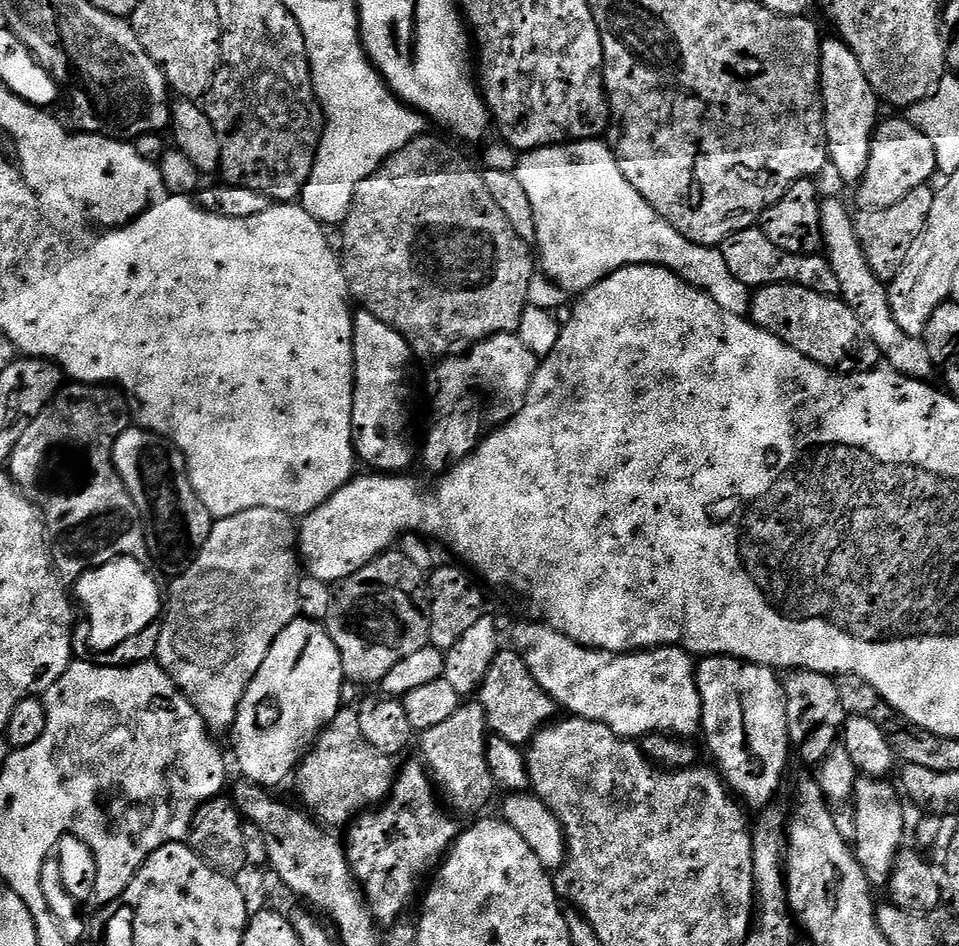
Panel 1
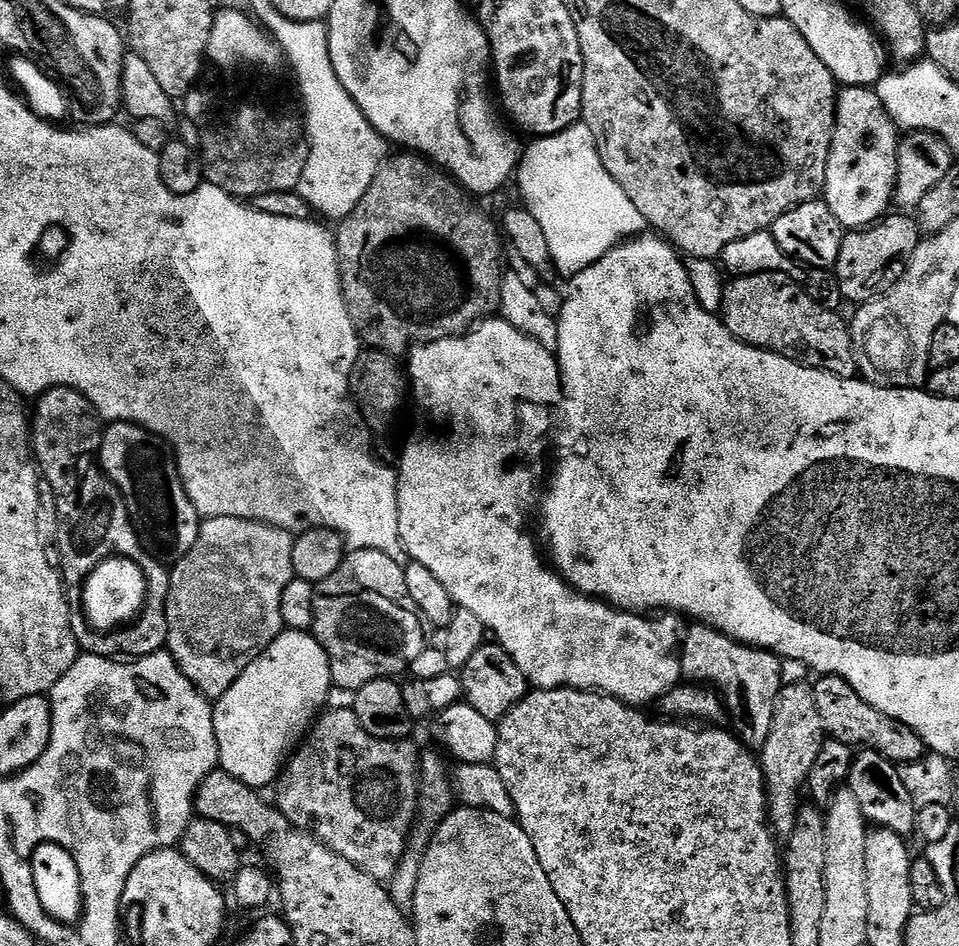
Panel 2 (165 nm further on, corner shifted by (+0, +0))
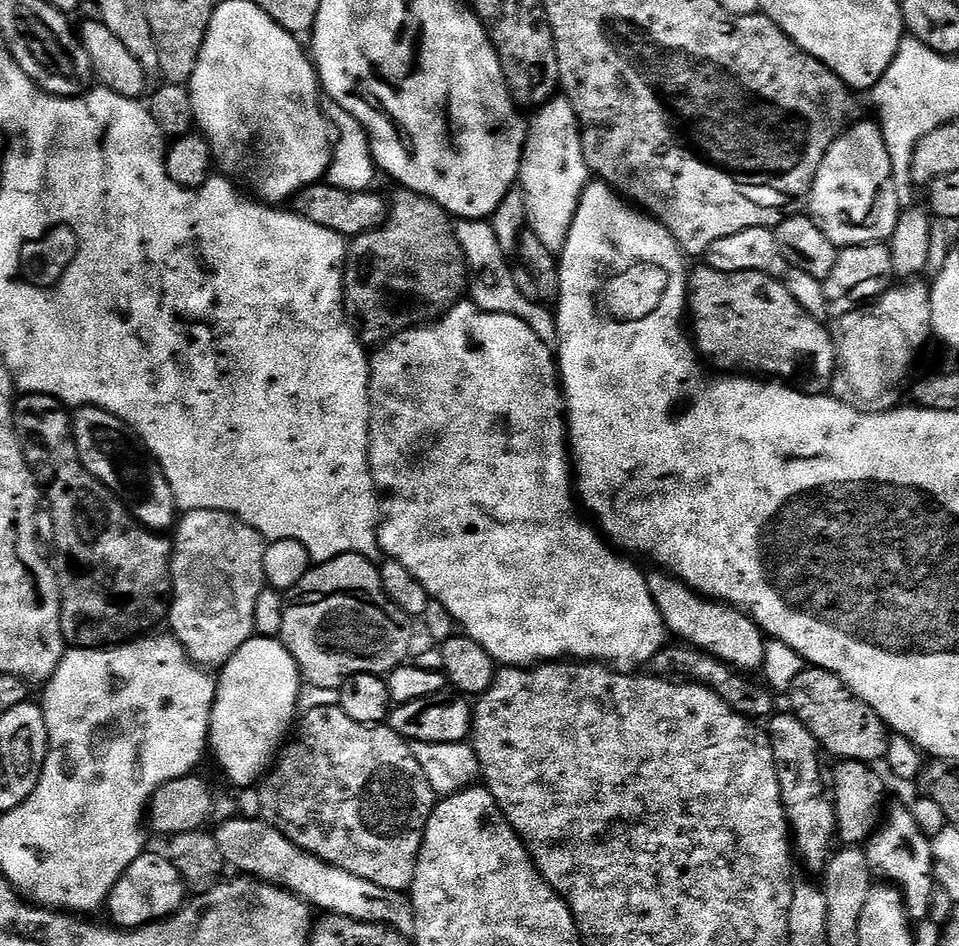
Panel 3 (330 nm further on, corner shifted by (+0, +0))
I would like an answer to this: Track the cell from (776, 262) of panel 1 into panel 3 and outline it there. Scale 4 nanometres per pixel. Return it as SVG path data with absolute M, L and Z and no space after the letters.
M747 228L738 230L738 234L730 234L730 238L718 238L714 246L710 246L706 253L707 267L723 272L764 272L767 276L773 276L775 280L781 280L794 294L798 301L811 316L817 320L827 321L830 305L824 285L821 280L806 274L806 270L796 268L788 261L788 256L782 250L775 231L770 228Z

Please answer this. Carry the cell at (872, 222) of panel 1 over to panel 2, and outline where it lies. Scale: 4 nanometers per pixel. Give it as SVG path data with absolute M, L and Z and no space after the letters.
M885 215L874 224L859 230L848 230L844 233L842 250L838 250L838 262L834 275L840 295L852 306L859 306L876 296L883 296L902 278L908 268L908 260L914 254L922 239L919 223L911 215Z

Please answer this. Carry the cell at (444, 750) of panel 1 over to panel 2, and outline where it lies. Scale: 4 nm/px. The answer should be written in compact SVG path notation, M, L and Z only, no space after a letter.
M425 751L421 755L420 793L416 803L416 820L412 824L412 831L408 833L408 848L398 862L398 870L394 870L394 874L386 881L394 906L398 906L398 910L405 914L411 913L414 906L414 894L418 890L418 874L422 874L422 862L432 836L444 818L453 812L454 805L457 803L456 793L452 791L449 761L439 751L436 752Z

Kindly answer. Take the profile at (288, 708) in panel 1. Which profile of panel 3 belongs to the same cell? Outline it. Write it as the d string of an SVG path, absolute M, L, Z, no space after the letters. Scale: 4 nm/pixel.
M256 634L222 665L220 674L216 685L216 701L212 707L211 755L212 752L216 755L216 760L230 783L237 784L240 788L248 788L251 784L259 785L269 775L286 737L293 731L297 719L296 707L299 709L302 704L300 667L279 639Z

